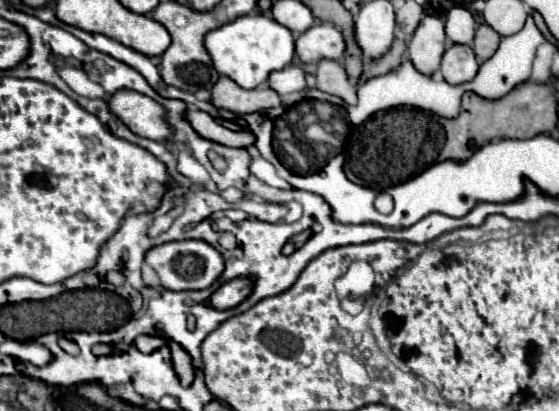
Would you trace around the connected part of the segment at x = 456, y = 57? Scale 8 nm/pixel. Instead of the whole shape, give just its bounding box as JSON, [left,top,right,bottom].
[441,45,479,85]

